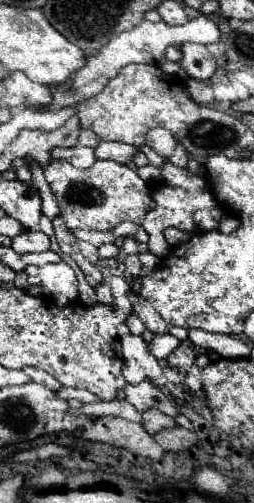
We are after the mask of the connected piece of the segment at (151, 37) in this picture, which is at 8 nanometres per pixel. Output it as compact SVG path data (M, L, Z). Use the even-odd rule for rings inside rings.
M200 16L200 18L194 18L182 26L166 26L164 22L148 22L148 20L142 20L138 26L134 26L132 30L126 30L122 34L118 34L116 38L112 38L108 44L104 44L96 54L90 54L86 56L86 62L84 66L72 76L68 78L66 82L62 84L56 84L52 86L52 102L48 106L40 106L38 110L42 112L56 112L56 110L62 110L62 108L72 108L76 106L78 102L82 100L88 100L92 98L94 94L98 94L108 82L110 78L114 78L120 68L128 66L128 64L156 64L168 46L174 46L174 44L182 44L182 42L198 42L198 44L212 44L212 42L218 42L221 34L218 30L218 26L206 18L206 16Z

